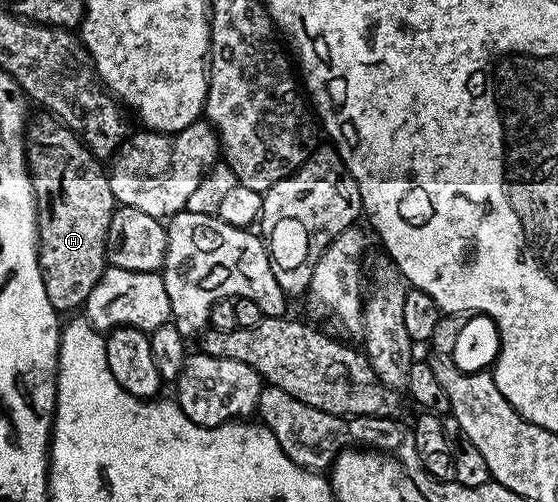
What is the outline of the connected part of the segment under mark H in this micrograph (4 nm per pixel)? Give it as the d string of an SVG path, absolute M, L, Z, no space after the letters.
M41 115L34 125L32 122L28 126L25 160L33 181L33 194L37 196L37 262L41 265L47 299L51 299L51 307L58 311L80 310L107 268L105 240L115 208L109 178L102 162L94 157L84 141L52 115Z

